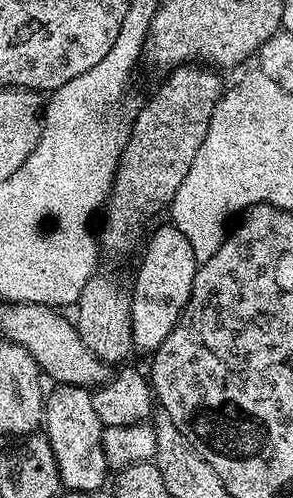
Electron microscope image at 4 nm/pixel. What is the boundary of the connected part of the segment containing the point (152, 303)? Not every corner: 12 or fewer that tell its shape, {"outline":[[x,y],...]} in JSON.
{"outline":[[165,225],[132,282],[132,341],[153,353],[192,293],[199,261]]}

